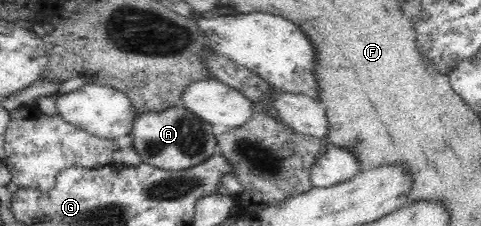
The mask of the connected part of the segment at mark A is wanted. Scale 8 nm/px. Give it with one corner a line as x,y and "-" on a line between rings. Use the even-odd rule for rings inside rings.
178,104
162,112
143,112
136,115
129,134
132,134
132,146
140,155
141,162
151,164
164,171
180,171
193,168
216,153
217,140
212,130
211,124
206,123
205,120
189,111
188,108

